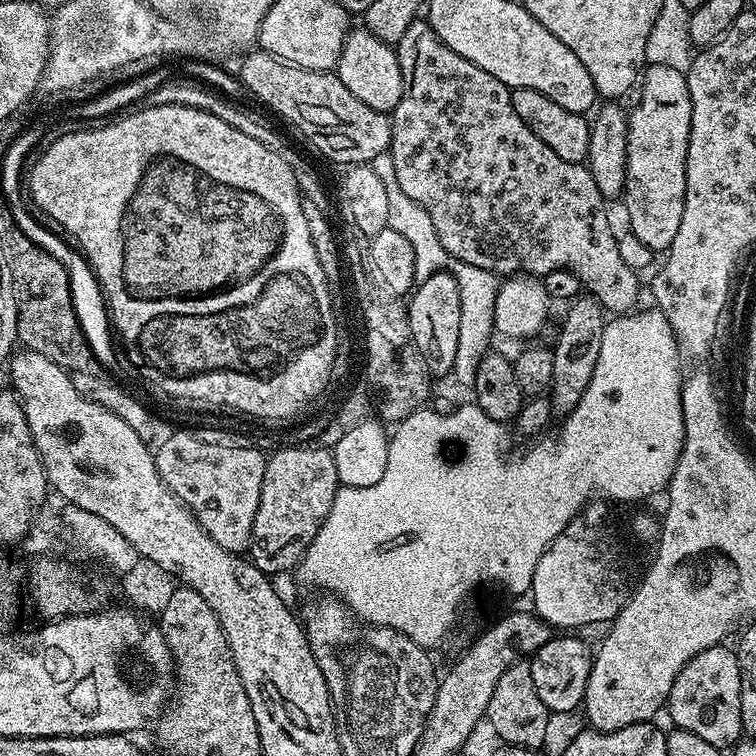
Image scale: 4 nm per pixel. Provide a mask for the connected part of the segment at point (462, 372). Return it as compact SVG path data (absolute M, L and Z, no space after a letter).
M385 154L374 158L370 165L374 173L378 174L379 181L386 186L387 201L389 202L388 227L398 230L403 234L406 242L414 246L414 274L417 281L430 278L434 274L445 270L451 272L453 278L458 282L458 302L460 313L458 314L458 350L454 353L454 366L451 375L464 386L471 386L478 378L478 362L493 347L492 336L496 332L494 326L494 302L498 298L498 290L501 281L493 272L481 270L478 266L470 266L470 262L454 260L452 255L442 246L438 234L434 230L434 222L430 222L430 214L414 202L398 186L398 178L394 178L394 162L391 155Z

